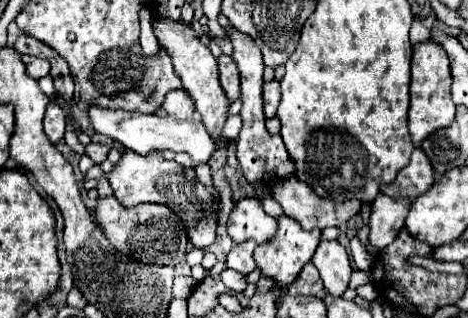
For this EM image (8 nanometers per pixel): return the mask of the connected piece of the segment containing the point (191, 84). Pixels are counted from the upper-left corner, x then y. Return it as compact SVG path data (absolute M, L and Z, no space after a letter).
M155 16L153 18L153 30L155 30L155 36L157 40L165 46L165 50L171 54L171 60L173 60L173 66L175 66L175 72L181 76L183 80L183 88L189 92L189 96L193 98L195 102L195 108L197 112L201 114L203 118L203 124L207 128L207 132L211 132L217 148L211 156L211 160L207 162L211 168L223 168L225 162L227 162L227 148L229 148L229 140L223 140L223 124L227 120L227 112L229 112L229 106L231 102L227 100L221 84L219 84L219 72L217 72L217 60L211 56L211 52L207 50L205 44L199 42L197 34L183 26L181 22L175 22L171 18L163 18L163 16Z

